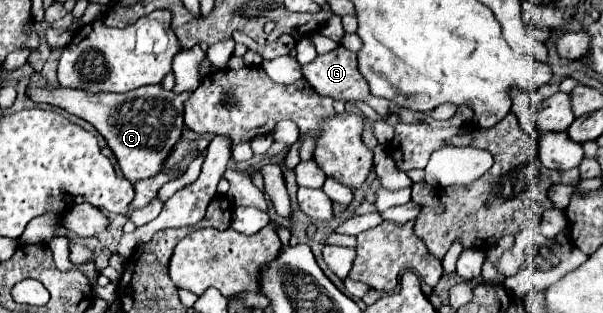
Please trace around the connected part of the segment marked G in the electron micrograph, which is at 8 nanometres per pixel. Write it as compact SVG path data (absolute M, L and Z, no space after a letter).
M343 45L331 53L325 55L317 55L315 61L303 65L303 75L307 77L307 81L311 83L311 87L321 93L321 95L329 95L333 99L341 99L341 101L363 101L369 107L373 107L381 117L387 115L389 111L389 101L381 99L381 97L371 97L369 95L369 87L367 81L361 77L361 73L357 71L357 57L353 51L345 49Z

